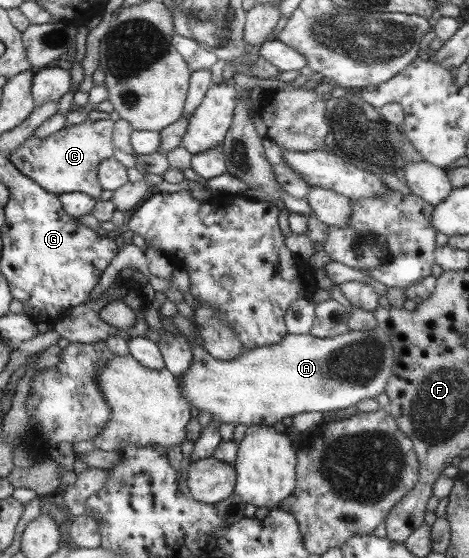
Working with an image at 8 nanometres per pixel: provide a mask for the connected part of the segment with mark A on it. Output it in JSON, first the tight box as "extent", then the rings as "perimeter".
{"extent":[180,324,394,426],"perimeter":[[[376,324],[372,330],[348,331],[330,338],[310,334],[288,334],[274,345],[245,350],[230,361],[214,359],[201,347],[194,347],[192,365],[180,375],[181,394],[196,410],[207,412],[212,420],[224,424],[272,426],[285,416],[301,412],[328,412],[342,410],[363,398],[375,398],[384,392],[392,376],[394,364],[392,327]]]}

